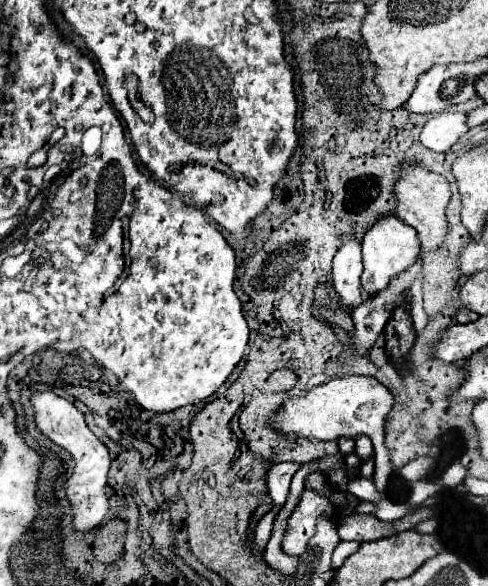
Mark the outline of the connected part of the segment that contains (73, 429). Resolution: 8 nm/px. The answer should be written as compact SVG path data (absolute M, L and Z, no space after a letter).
M39 392L39 394L33 394L31 402L35 408L37 428L45 436L49 436L55 444L69 450L69 454L75 460L73 474L65 486L67 498L73 506L73 526L77 530L85 532L85 530L91 530L91 528L103 524L103 518L107 516L107 510L109 510L109 502L107 502L107 494L105 494L109 454L107 454L105 444L89 430L83 414L69 400L57 396L53 392Z

